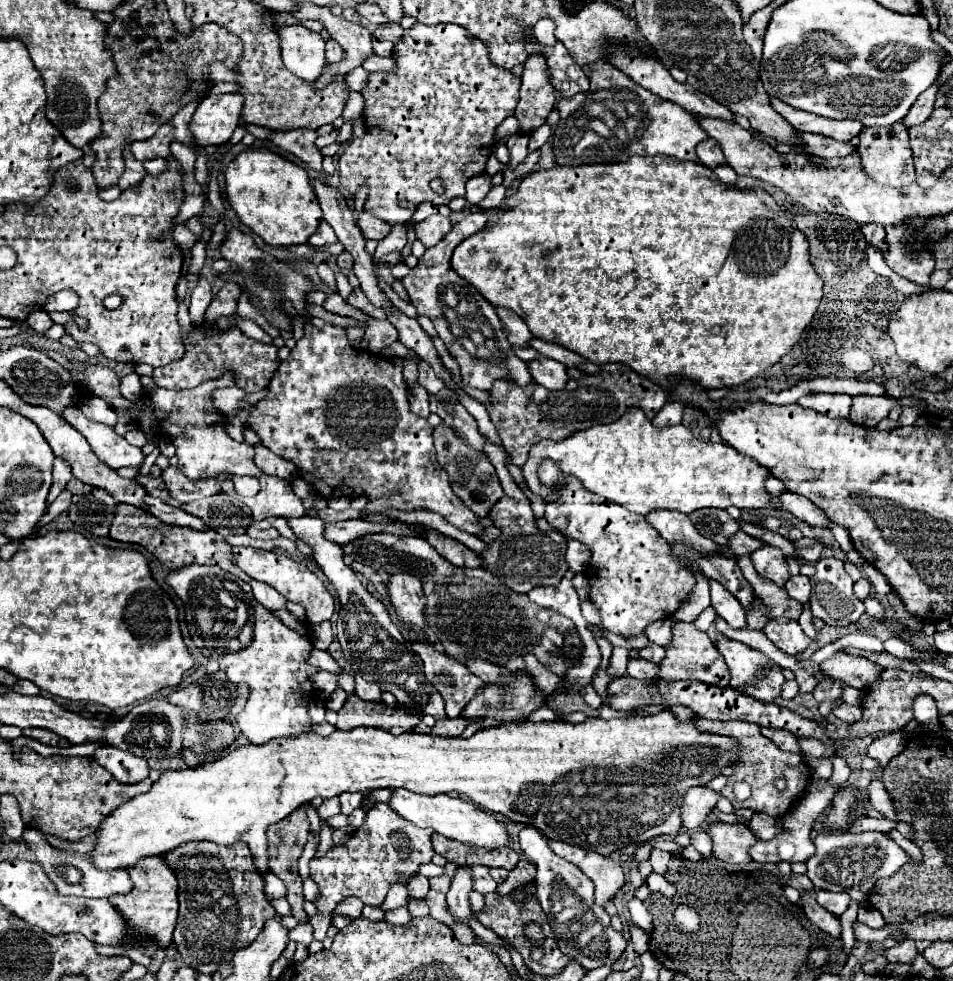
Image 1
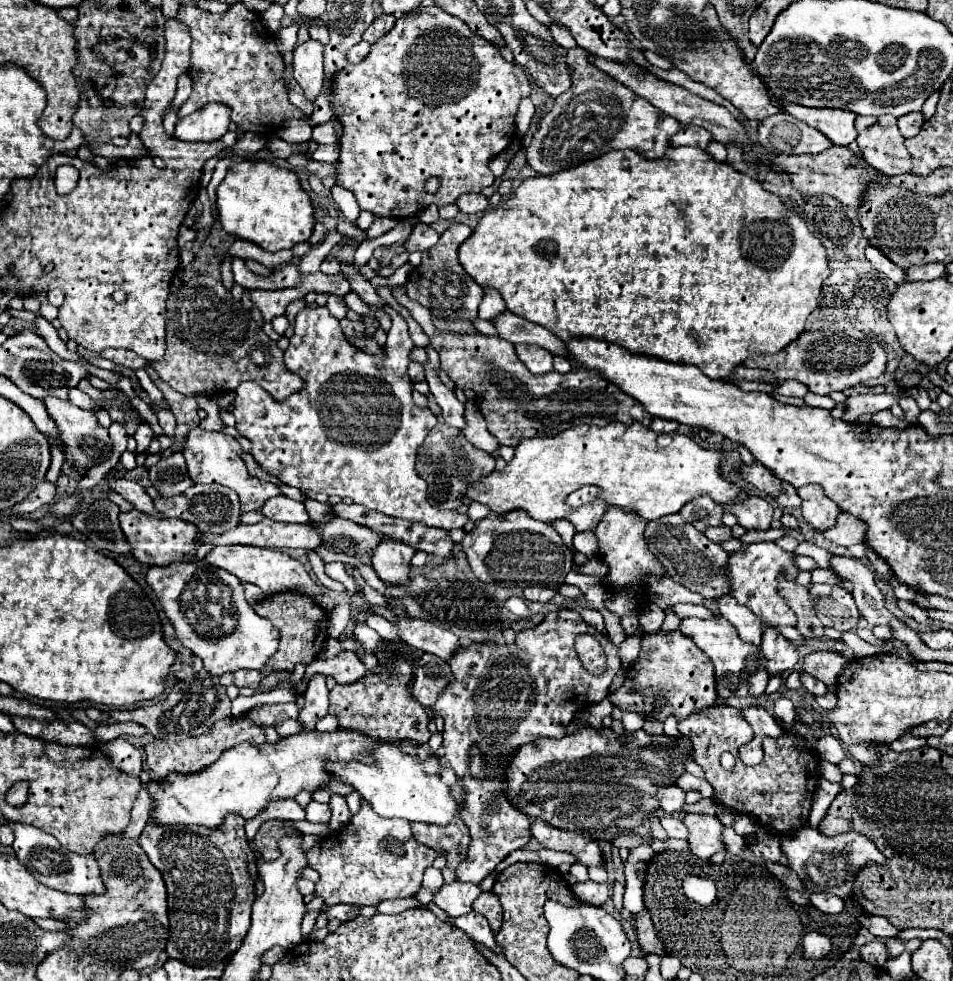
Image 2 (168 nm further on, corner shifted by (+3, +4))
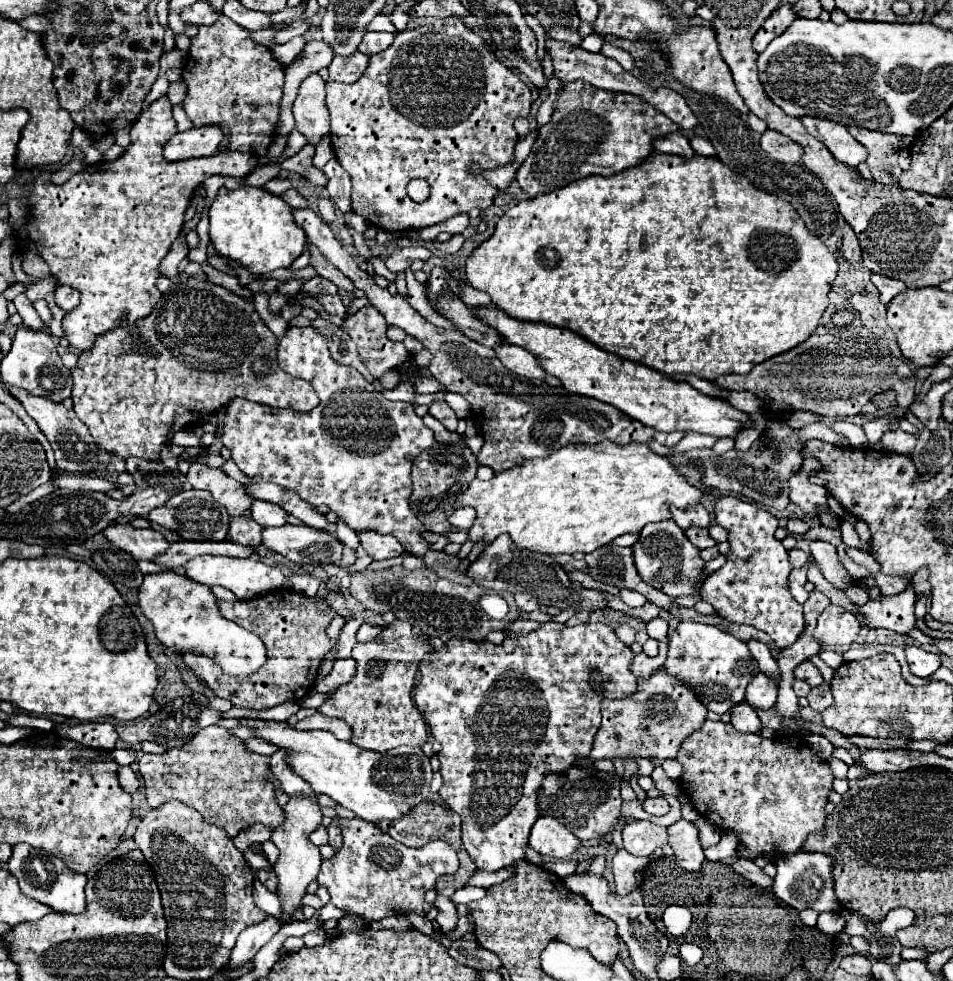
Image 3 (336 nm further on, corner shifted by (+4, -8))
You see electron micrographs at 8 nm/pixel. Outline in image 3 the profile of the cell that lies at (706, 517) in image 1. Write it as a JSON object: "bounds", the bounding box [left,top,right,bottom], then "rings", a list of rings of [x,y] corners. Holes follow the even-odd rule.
{"bounds":[672,504,710,530],"rings":[[[700,504],[696,508],[688,508],[688,510],[678,510],[672,506],[672,518],[674,522],[682,528],[682,530],[688,530],[692,526],[698,526],[698,528],[710,528],[710,514],[706,512],[706,508]]]}

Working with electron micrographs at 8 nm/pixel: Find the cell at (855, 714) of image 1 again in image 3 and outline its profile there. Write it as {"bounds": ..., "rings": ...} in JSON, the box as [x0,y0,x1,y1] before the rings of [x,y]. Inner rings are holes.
{"bounds":[808,682,834,712],"rings":[[[824,682],[824,686],[812,688],[812,692],[808,694],[808,704],[810,704],[810,708],[816,710],[816,712],[828,710],[828,708],[834,704],[832,694],[830,694],[830,686]]]}

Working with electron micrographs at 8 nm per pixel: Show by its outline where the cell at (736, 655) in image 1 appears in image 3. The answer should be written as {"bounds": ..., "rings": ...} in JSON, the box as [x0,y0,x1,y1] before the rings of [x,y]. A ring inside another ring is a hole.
{"bounds":[664,622,760,714],"rings":[[[680,622],[676,630],[668,632],[668,660],[664,664],[668,674],[678,674],[684,682],[692,682],[696,694],[710,712],[724,714],[732,704],[742,704],[748,682],[760,672],[756,662],[748,656],[748,646],[736,636],[708,624]]]}

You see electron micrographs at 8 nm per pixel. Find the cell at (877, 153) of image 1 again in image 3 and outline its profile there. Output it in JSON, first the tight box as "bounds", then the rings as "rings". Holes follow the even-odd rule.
{"bounds":[848,126,902,186],"rings":[[[850,126],[848,130],[868,150],[866,164],[874,180],[880,184],[896,186],[902,176],[902,168],[898,166],[898,136],[864,130],[860,126]]]}

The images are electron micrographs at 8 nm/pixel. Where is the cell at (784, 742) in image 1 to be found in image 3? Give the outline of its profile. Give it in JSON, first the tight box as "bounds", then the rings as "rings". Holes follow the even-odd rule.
{"bounds":[730,702,762,734],"rings":[[[746,702],[732,708],[730,722],[732,722],[732,726],[736,726],[736,730],[740,730],[744,734],[762,734],[762,722],[760,722],[756,710],[752,706],[748,706]]]}

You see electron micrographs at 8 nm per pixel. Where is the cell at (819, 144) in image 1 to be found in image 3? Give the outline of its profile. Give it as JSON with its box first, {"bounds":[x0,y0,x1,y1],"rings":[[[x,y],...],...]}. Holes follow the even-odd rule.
{"bounds":[760,130,804,164],"rings":[[[766,130],[760,138],[760,146],[764,152],[768,152],[774,160],[778,162],[792,162],[792,164],[800,164],[802,156],[804,156],[804,148],[794,142],[792,138],[774,132],[774,130]]]}

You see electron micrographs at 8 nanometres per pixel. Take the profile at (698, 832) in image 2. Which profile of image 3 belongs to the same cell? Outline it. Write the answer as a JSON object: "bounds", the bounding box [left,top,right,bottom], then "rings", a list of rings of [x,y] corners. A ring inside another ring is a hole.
{"bounds":[668,820,706,872],"rings":[[[678,820],[676,824],[668,826],[668,844],[674,848],[674,856],[676,856],[680,868],[684,868],[688,872],[700,870],[706,856],[700,846],[698,828],[694,822]]]}

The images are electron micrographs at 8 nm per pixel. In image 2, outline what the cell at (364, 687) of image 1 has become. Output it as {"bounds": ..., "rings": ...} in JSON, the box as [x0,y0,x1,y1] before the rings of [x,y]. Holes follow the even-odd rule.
{"bounds":[307,652,365,684],"rings":[[[339,652],[337,656],[329,658],[329,660],[313,660],[307,670],[307,676],[313,674],[325,674],[325,676],[333,676],[339,684],[351,684],[357,682],[359,678],[365,676],[365,666],[363,662],[357,658],[357,654],[353,652]]]}

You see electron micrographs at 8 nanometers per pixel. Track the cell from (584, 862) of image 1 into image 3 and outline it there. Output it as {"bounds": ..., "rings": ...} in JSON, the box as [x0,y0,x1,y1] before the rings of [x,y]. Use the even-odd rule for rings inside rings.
{"bounds":[528,816,580,860],"rings":[[[540,816],[532,826],[528,844],[542,858],[548,856],[554,860],[562,860],[562,856],[574,856],[580,848],[580,840],[566,826],[560,826],[560,822],[548,816]]]}

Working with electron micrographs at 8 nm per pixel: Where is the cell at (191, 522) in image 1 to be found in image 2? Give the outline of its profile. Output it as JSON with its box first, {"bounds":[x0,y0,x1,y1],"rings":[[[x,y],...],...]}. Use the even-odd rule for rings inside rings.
{"bounds":[109,476,159,516],"rings":[[[115,476],[109,486],[111,486],[113,492],[117,492],[117,494],[121,494],[125,500],[129,500],[137,510],[147,512],[147,514],[153,514],[153,516],[159,516],[159,512],[157,512],[155,506],[153,506],[153,500],[145,494],[143,486],[139,486],[137,482]]]}

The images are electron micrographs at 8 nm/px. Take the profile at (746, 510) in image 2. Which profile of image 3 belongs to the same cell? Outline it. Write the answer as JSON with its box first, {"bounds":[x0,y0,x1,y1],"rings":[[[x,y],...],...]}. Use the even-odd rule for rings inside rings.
{"bounds":[700,496,804,648],"rings":[[[726,496],[716,504],[714,516],[716,516],[716,522],[730,532],[730,536],[728,536],[730,552],[728,552],[728,562],[720,570],[712,572],[710,578],[704,580],[700,598],[704,602],[710,602],[722,618],[736,622],[736,624],[750,624],[750,626],[766,632],[776,642],[778,648],[792,646],[804,630],[804,618],[802,618],[802,604],[796,602],[796,598],[790,594],[790,588],[788,588],[788,574],[792,570],[792,564],[788,562],[788,550],[774,536],[774,532],[778,528],[778,518],[774,514],[758,508],[750,500],[740,500],[740,498],[732,498],[732,496]]]}

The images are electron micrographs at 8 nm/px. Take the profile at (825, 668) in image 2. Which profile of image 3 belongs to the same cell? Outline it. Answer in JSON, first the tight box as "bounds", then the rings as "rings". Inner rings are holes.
{"bounds":[794,660,824,686],"rings":[[[804,660],[800,666],[796,666],[794,676],[800,678],[800,680],[806,680],[810,686],[820,686],[824,682],[822,672],[810,660]]]}

